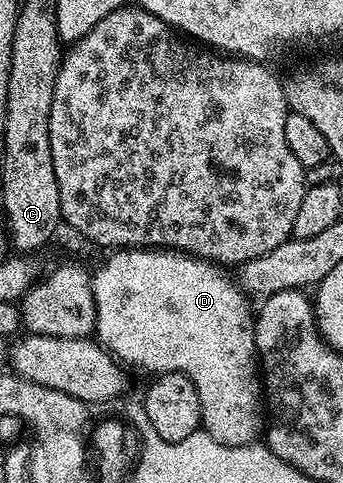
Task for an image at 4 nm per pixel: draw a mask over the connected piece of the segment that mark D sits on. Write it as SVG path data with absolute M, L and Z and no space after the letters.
M118 248L102 267L92 274L94 283L94 303L96 304L96 320L94 321L94 334L97 341L109 354L114 355L123 367L131 371L143 370L149 376L171 374L180 372L187 374L196 384L196 392L200 392L200 408L202 409L201 429L207 430L212 440L220 440L220 444L229 446L248 446L257 443L264 434L264 383L260 373L258 349L254 339L255 311L250 310L251 299L245 290L238 285L233 277L225 274L223 267L207 258L196 258L193 254L183 253L181 250L167 250L165 248Z

